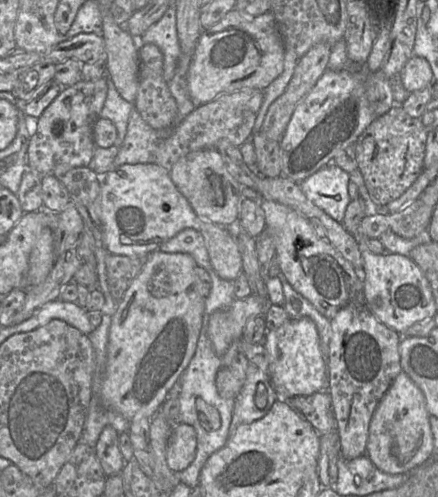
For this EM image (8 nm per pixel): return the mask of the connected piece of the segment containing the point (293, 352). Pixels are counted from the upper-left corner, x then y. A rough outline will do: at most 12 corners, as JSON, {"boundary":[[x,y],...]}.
{"boundary":[[310,318],[289,319],[263,345],[286,400],[327,391]]}

